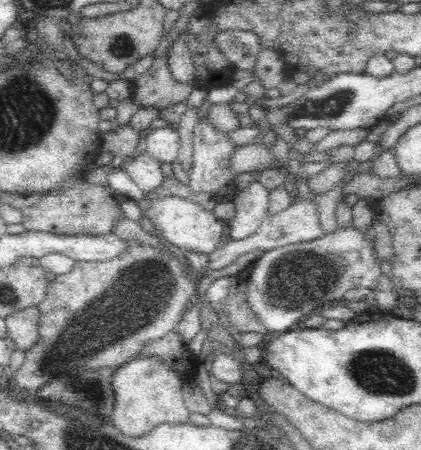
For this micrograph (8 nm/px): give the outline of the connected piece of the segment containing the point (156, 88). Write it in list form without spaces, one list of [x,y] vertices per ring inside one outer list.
[[[165,58],[153,62],[153,66],[139,80],[131,82],[133,98],[141,106],[155,106],[157,110],[171,108],[173,104],[185,102],[191,96],[193,88],[195,86],[173,80]]]

